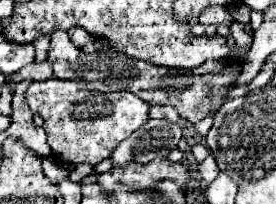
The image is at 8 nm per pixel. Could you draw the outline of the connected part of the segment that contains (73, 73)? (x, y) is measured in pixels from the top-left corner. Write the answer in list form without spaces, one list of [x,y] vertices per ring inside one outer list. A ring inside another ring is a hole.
[[[57,31],[51,35],[51,45],[47,51],[47,63],[53,67],[53,77],[77,81],[85,89],[97,91],[131,91],[133,95],[145,99],[149,105],[171,105],[177,109],[179,117],[197,123],[209,113],[217,111],[223,105],[223,97],[227,87],[235,83],[241,73],[241,63],[233,57],[225,57],[219,61],[205,61],[205,65],[197,69],[169,69],[151,65],[147,61],[131,59],[117,51],[95,51],[85,53],[69,41],[65,31]]]

